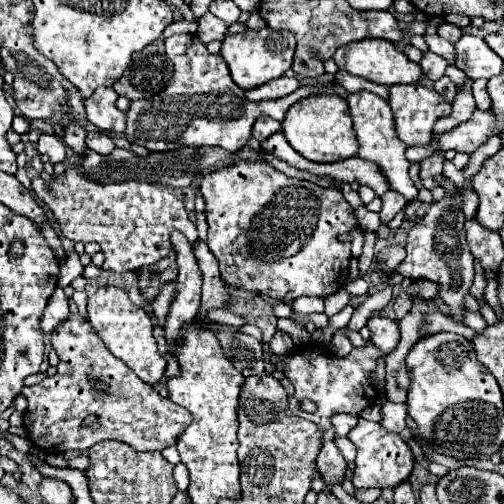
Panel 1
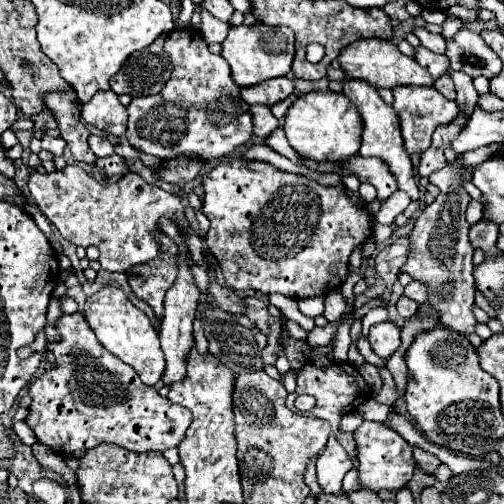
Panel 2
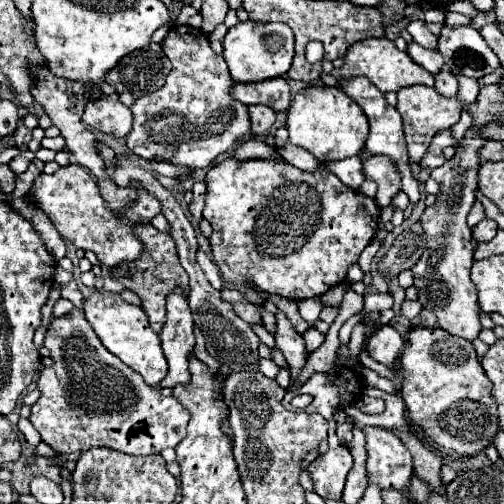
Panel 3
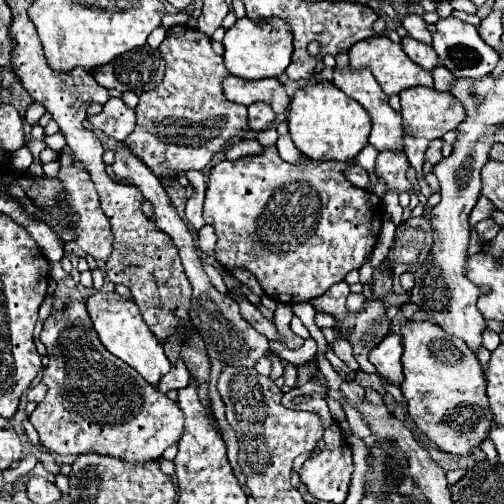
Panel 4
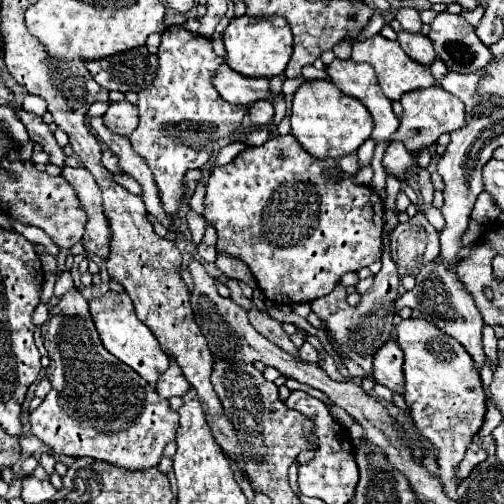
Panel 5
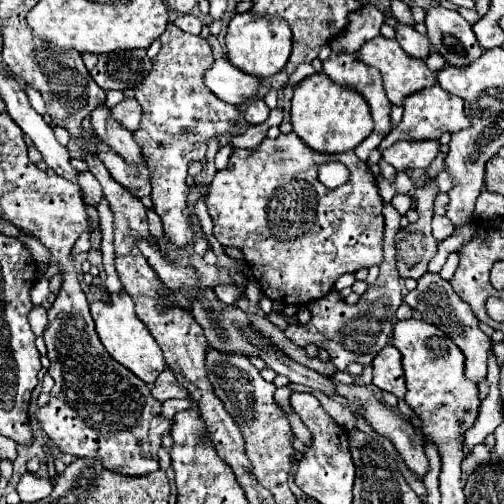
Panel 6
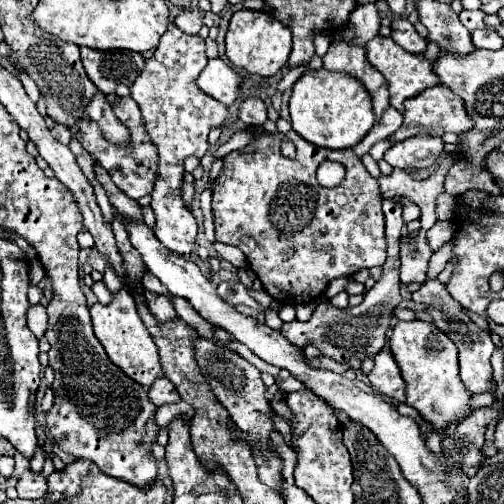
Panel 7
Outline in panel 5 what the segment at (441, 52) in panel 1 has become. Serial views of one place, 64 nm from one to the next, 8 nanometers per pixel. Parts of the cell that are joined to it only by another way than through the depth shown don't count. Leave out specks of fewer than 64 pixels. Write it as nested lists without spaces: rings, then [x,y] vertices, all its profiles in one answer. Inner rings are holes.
[[[398,8],[396,12],[396,20],[402,24],[404,30],[408,32],[420,32],[422,28],[422,22],[420,22],[420,16],[414,8]]]

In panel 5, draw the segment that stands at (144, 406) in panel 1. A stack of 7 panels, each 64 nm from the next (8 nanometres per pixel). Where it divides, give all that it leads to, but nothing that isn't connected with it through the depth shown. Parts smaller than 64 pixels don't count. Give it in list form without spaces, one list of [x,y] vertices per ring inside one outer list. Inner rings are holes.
[[[76,288],[66,292],[60,302],[52,306],[50,320],[40,328],[40,332],[50,358],[46,378],[52,382],[52,390],[30,414],[32,432],[56,454],[68,454],[74,458],[88,456],[126,470],[148,470],[158,466],[164,446],[176,438],[178,412],[170,410],[168,400],[162,400],[144,378],[106,352],[90,318],[88,302]]]

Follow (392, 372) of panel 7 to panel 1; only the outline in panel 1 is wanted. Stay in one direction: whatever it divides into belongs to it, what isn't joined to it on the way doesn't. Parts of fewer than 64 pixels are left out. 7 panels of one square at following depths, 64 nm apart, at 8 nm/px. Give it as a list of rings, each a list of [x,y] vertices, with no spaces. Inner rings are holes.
[[[386,316],[382,318],[372,318],[368,322],[368,328],[370,328],[370,342],[376,344],[376,348],[380,348],[380,352],[390,354],[398,342],[400,342],[400,330],[398,330],[398,324]]]

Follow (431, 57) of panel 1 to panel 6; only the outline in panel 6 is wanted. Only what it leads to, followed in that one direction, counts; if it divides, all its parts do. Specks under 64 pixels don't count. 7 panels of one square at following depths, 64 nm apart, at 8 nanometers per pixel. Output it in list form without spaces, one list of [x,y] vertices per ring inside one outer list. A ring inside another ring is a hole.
[[[398,22],[394,26],[394,30],[396,30],[396,40],[398,40],[398,44],[402,46],[402,50],[406,54],[410,54],[414,58],[426,58],[430,54],[432,46],[430,46],[428,38],[422,36],[422,34],[418,34],[414,30],[414,26],[406,26],[406,24]]]

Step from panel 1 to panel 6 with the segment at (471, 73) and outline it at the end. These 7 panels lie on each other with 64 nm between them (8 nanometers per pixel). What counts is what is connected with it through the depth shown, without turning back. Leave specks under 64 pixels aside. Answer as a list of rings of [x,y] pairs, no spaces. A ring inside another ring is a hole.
[[[440,4],[426,8],[428,40],[436,52],[452,66],[468,66],[482,56],[482,48],[472,32],[472,26],[456,12]]]

